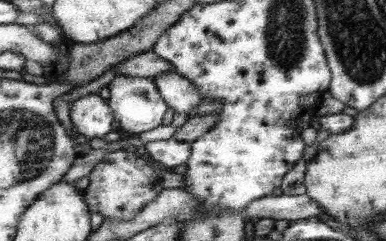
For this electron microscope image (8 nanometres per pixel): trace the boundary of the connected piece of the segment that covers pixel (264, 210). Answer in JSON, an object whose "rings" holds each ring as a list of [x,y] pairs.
{"rings":[[[284,193],[279,196],[268,195],[250,202],[243,210],[243,215],[250,220],[256,217],[290,222],[322,216],[324,213],[319,203],[314,202],[306,193],[302,195]]]}

